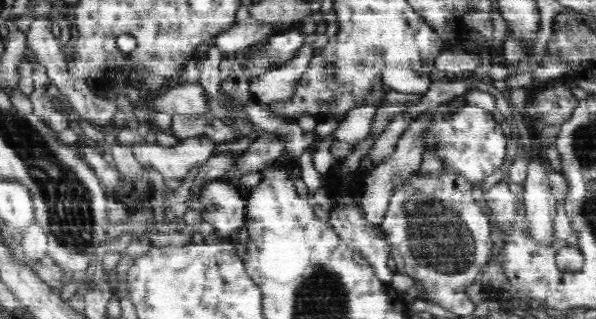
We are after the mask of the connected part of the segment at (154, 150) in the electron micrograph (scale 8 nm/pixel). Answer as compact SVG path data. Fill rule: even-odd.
M205 138L177 140L175 147L161 147L155 141L131 145L141 165L152 165L171 184L181 182L197 165L213 157L216 144Z

